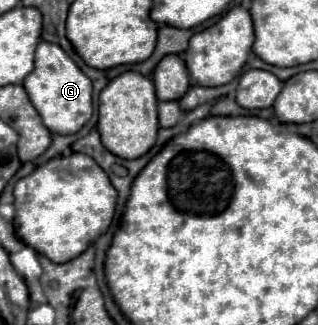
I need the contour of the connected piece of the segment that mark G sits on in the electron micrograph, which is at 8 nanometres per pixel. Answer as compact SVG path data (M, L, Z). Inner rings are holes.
M41 40L35 50L35 70L23 82L35 110L43 124L53 134L75 134L93 114L91 80L77 68L77 64L63 52L59 44Z

